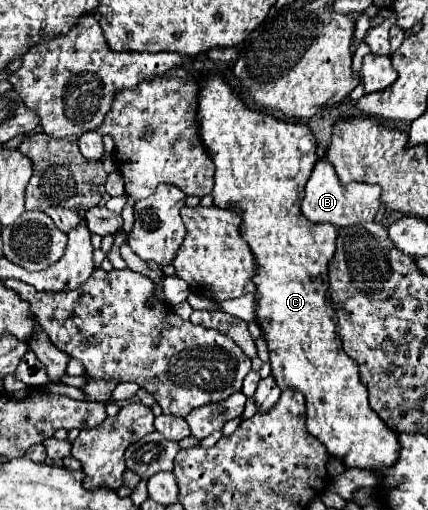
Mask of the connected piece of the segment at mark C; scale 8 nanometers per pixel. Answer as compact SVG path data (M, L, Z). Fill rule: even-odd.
M210 73L198 93L198 125L200 137L210 159L216 165L214 173L214 205L220 209L236 209L242 213L240 233L250 245L256 259L256 321L268 343L272 377L278 385L296 389L306 397L306 427L332 457L342 459L346 467L376 469L394 465L398 459L398 437L370 409L366 385L360 381L358 365L346 357L338 337L336 313L328 297L328 263L336 249L334 225L314 225L300 211L304 185L318 161L314 133L304 123L276 119L264 111L254 111L244 105L238 93L224 81L220 73Z

